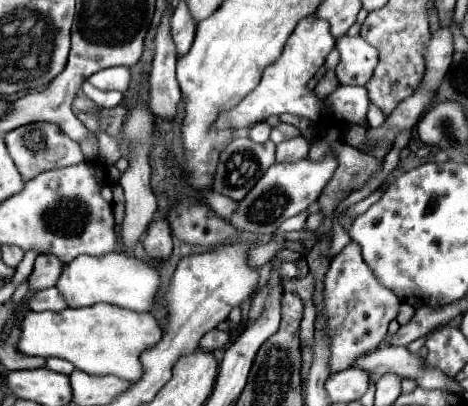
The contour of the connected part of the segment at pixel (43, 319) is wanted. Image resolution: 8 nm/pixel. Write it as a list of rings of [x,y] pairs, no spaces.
[[[95,304],[89,308],[67,308],[63,312],[27,312],[21,322],[21,328],[23,332],[21,332],[19,348],[29,356],[43,356],[43,358],[57,356],[57,358],[69,360],[77,370],[83,370],[87,374],[99,374],[99,376],[113,374],[129,382],[137,382],[143,376],[143,366],[139,360],[141,352],[157,344],[157,340],[161,340],[163,336],[159,322],[149,312],[137,314],[133,310],[117,308],[113,304]]]

